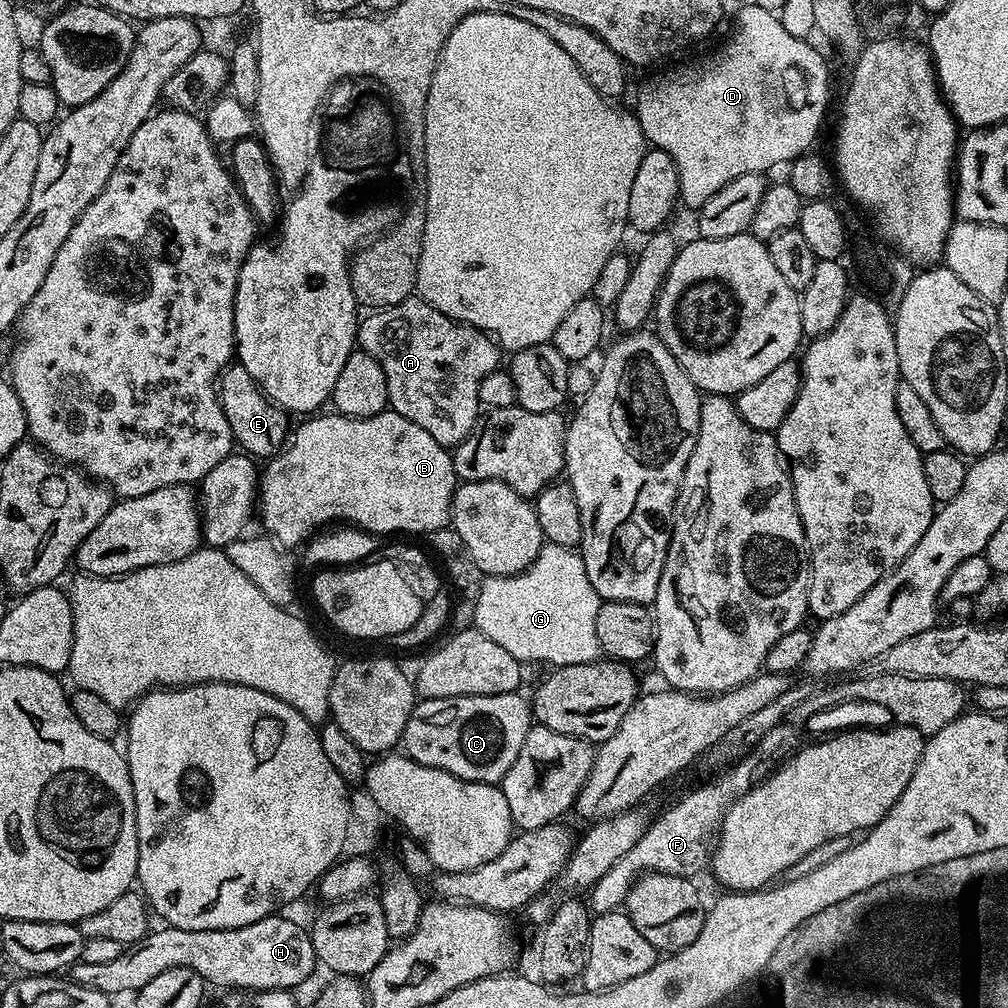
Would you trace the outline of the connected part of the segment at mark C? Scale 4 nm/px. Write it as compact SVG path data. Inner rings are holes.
M514 691L493 696L421 699L412 709L406 722L402 739L403 751L420 764L446 770L463 780L499 785L510 766L514 766L514 758L518 758L518 750L522 750L522 742L526 742L528 729L534 723L529 701L525 697L523 700L520 695L519 691Z

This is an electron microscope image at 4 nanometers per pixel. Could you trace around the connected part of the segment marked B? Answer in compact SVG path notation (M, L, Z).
M391 410L379 412L370 418L354 418L339 414L320 415L324 414L316 414L305 419L308 421L298 425L296 433L294 433L294 428L284 447L267 461L268 469L265 472L263 469L259 473L258 520L260 516L261 522L264 523L265 530L263 529L263 531L276 544L291 550L290 548L294 547L295 544L303 545L317 530L323 529L325 526L335 525L337 522L347 522L349 525L373 534L381 534L380 532L423 532L423 534L429 534L449 523L452 514L452 496L458 487L458 477L452 465L452 452L445 445L434 442L434 438L430 438L430 434L426 434L426 430L422 430L422 426L410 422L410 418L402 418L402 414Z

